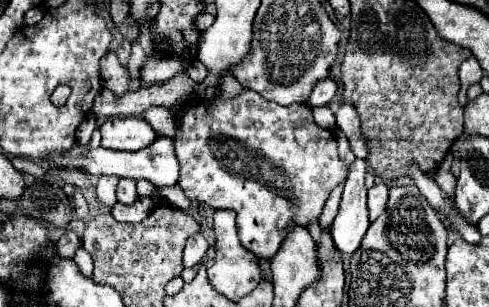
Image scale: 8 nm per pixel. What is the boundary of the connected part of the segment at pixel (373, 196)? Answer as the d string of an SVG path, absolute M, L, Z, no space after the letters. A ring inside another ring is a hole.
M376 183L372 189L368 189L368 211L370 211L370 221L376 221L384 209L386 209L386 201L388 201L388 185Z

